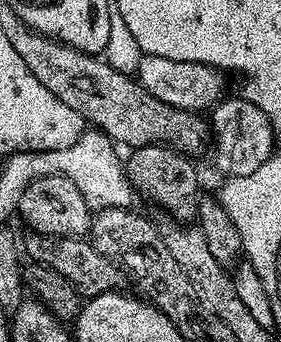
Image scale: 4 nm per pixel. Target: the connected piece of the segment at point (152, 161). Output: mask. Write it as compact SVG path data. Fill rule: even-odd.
M148 144L132 149L124 161L125 174L138 197L146 196L153 204L165 211L166 217L178 222L193 222L197 218L197 168L190 157L166 148L163 144Z

